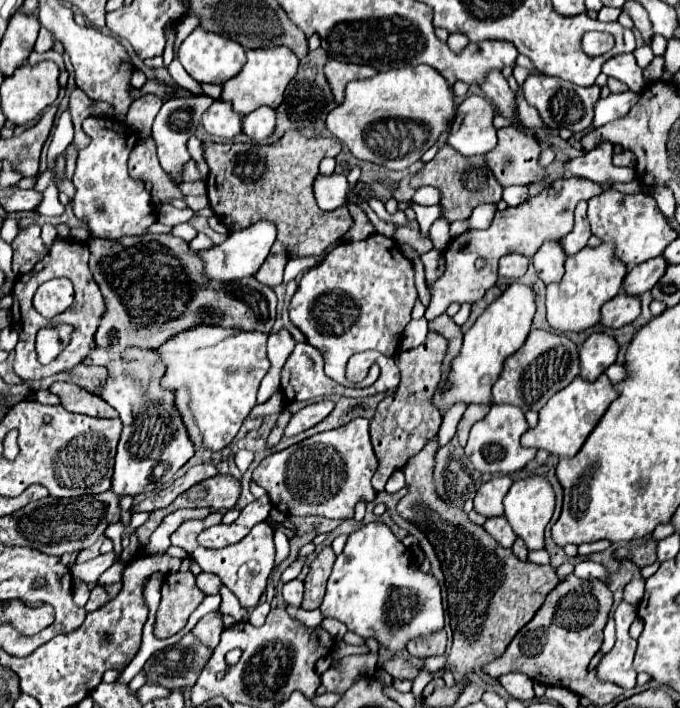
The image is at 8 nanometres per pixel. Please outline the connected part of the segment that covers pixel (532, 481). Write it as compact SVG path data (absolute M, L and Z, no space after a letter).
M535 474L535 476L515 480L505 496L505 516L513 526L515 534L525 540L529 550L543 548L543 532L553 516L553 510L555 510L555 492L545 476Z

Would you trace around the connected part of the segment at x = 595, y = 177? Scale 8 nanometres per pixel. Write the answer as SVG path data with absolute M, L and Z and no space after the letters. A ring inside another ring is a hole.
M599 144L591 152L587 152L581 158L569 160L565 166L569 172L573 172L579 178L587 178L597 184L607 184L611 180L617 182L631 182L635 180L633 168L617 168L611 164L613 158L613 144Z

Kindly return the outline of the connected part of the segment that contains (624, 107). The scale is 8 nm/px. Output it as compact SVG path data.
M625 92L625 94L611 94L609 98L601 98L595 106L595 120L593 126L605 126L611 120L617 120L621 116L625 116L631 106L639 100L639 94L635 92Z

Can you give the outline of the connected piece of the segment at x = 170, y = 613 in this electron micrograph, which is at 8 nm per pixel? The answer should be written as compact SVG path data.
M175 572L165 576L153 634L157 638L169 638L177 634L187 624L189 614L201 604L203 598L205 594L197 590L195 576L191 572Z

